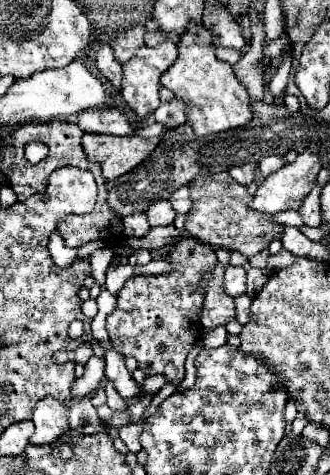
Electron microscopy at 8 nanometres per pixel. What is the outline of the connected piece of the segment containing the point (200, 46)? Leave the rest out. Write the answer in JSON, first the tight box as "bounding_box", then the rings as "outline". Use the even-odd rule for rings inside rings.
{"bounding_box":[161,23,253,135],"outline":[[[191,23],[187,33],[179,41],[179,57],[167,73],[161,75],[161,85],[171,89],[177,97],[189,103],[187,123],[197,135],[223,133],[241,125],[247,125],[253,117],[251,99],[243,83],[237,79],[233,67],[225,61],[219,61],[213,53],[213,39],[209,29],[203,25]]]}

